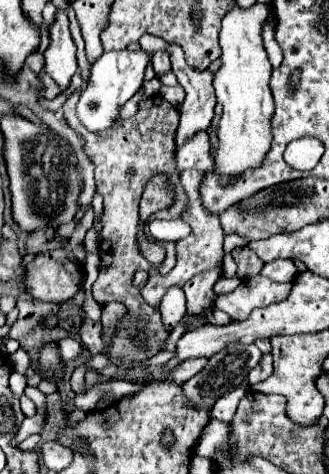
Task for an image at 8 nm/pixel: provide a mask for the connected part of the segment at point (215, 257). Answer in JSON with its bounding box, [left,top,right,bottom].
[140,170,224,306]

